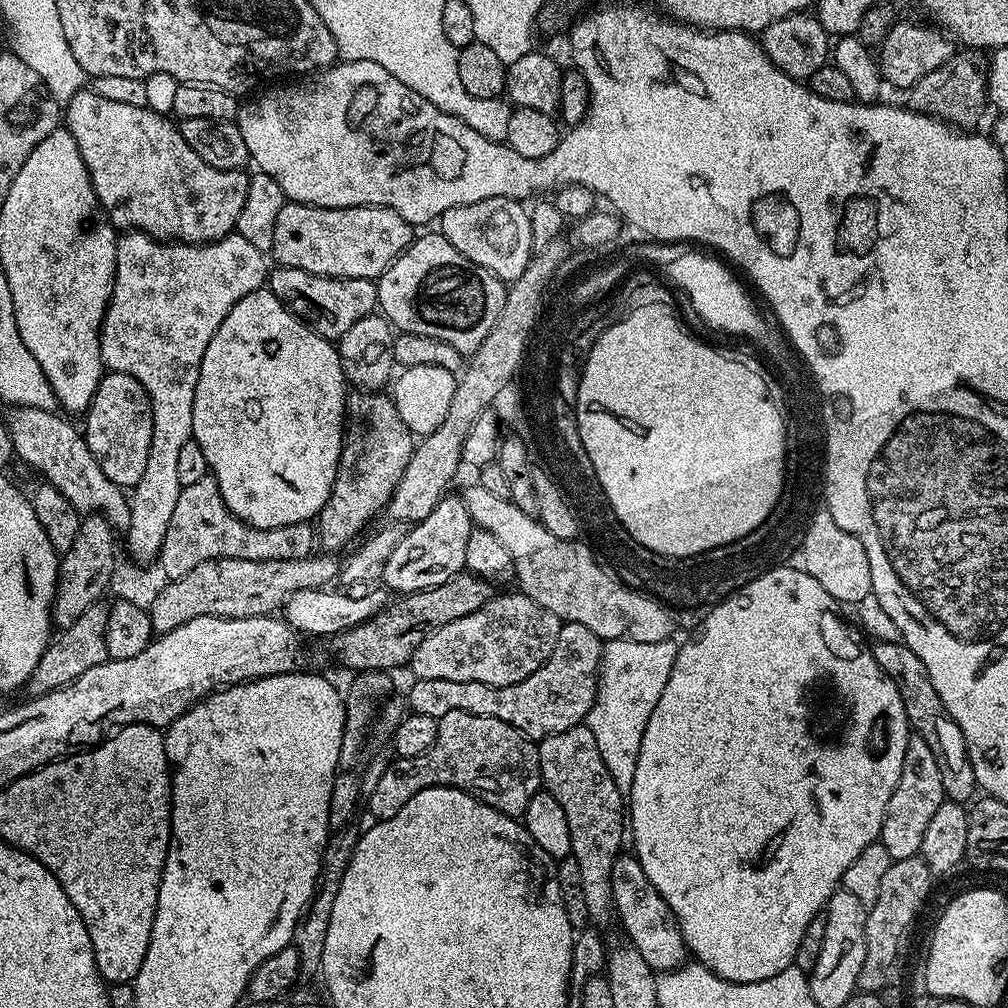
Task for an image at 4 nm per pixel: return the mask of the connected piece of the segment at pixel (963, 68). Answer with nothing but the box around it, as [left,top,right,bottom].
[909,52,987,128]

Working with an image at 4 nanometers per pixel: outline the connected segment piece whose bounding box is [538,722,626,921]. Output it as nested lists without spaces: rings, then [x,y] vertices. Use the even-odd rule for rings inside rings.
[[[578,723],[570,730],[550,734],[545,740],[539,741],[538,758],[543,787],[554,794],[554,798],[558,798],[558,806],[562,806],[566,823],[570,825],[571,855],[578,862],[578,870],[582,874],[586,910],[593,921],[604,920],[613,911],[612,871],[617,856],[622,852],[620,843],[626,840],[626,798],[618,786],[614,786],[614,778],[610,778],[610,770],[606,770],[606,762],[602,762],[602,754],[598,754],[598,742],[594,742],[594,734],[590,734],[587,723]]]

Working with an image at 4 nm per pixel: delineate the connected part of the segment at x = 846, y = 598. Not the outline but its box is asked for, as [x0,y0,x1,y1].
[798,510,872,606]

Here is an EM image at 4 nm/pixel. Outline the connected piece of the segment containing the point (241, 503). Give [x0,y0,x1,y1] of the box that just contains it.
[192,287,346,528]

